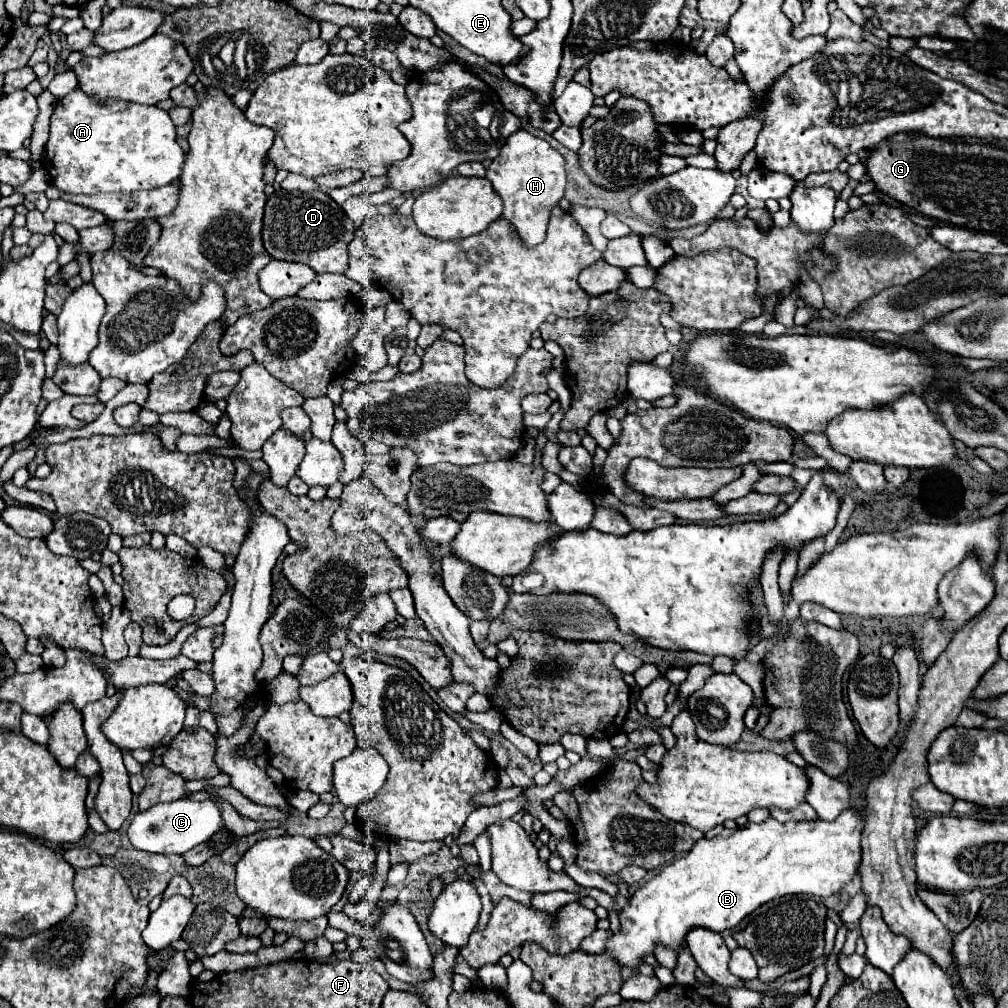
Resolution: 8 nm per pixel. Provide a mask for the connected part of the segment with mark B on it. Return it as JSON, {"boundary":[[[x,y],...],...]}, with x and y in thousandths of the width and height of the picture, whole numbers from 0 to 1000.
{"boundary":[[[837,804],[825,815],[774,817],[762,812],[756,817],[742,815],[738,821],[716,823],[706,833],[696,831],[679,851],[659,859],[625,889],[623,899],[615,905],[615,925],[605,927],[601,944],[615,958],[633,960],[637,950],[647,946],[653,937],[675,944],[687,921],[724,923],[752,899],[780,887],[825,889],[851,863],[855,821],[853,808]]]}

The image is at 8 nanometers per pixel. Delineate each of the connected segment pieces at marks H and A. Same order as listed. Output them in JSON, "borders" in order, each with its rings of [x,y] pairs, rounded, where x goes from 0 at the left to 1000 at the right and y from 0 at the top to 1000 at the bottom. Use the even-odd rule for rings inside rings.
{"borders":[[[[514,129],[504,137],[494,157],[488,159],[482,177],[488,181],[500,200],[498,216],[502,216],[510,224],[520,244],[528,246],[540,240],[548,206],[552,206],[560,196],[562,169],[556,153],[542,139],[532,137],[522,129]]],[[[75,87],[58,99],[54,107],[44,167],[52,175],[52,183],[62,190],[93,194],[99,190],[133,190],[165,185],[179,177],[183,159],[185,153],[175,141],[175,125],[171,123],[165,109],[115,97],[99,101],[99,97],[91,97],[81,87]]]]}

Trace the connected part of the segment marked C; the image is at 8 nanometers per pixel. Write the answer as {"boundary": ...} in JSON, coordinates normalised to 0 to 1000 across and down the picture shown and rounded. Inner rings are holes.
{"boundary":[[[173,794],[165,798],[155,798],[149,804],[137,806],[127,821],[127,831],[133,841],[137,843],[147,843],[147,845],[157,845],[157,847],[183,847],[192,839],[198,839],[206,835],[216,823],[222,821],[222,812],[220,812],[220,802],[216,800],[214,794]]]}

